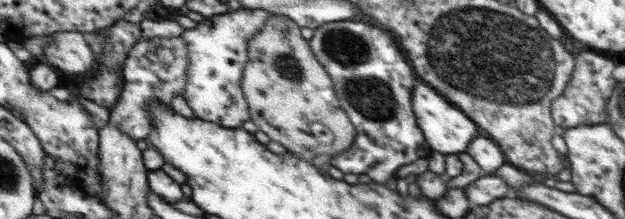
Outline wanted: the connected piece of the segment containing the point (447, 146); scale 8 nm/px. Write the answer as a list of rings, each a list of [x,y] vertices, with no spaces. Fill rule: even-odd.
[[[419,84],[415,88],[415,112],[419,112],[419,124],[423,124],[423,132],[427,132],[427,140],[431,140],[431,148],[441,154],[459,154],[465,152],[469,142],[479,136],[477,124],[467,118],[459,108],[449,104],[443,96],[439,96],[433,88]]]

